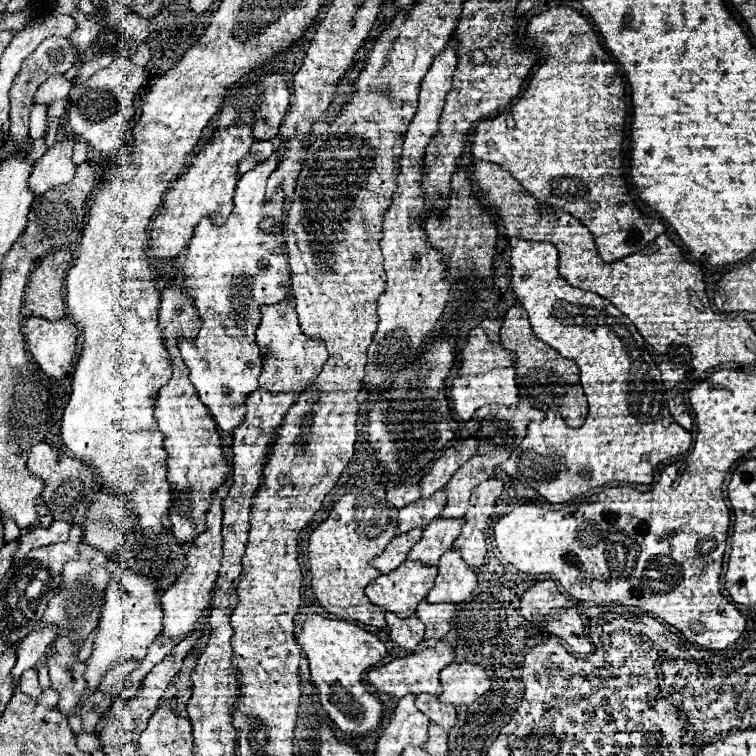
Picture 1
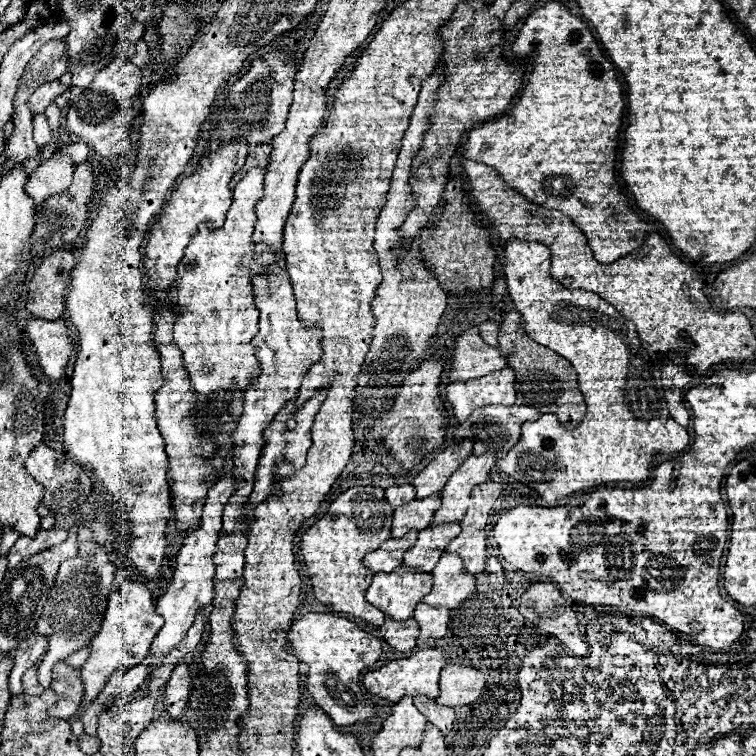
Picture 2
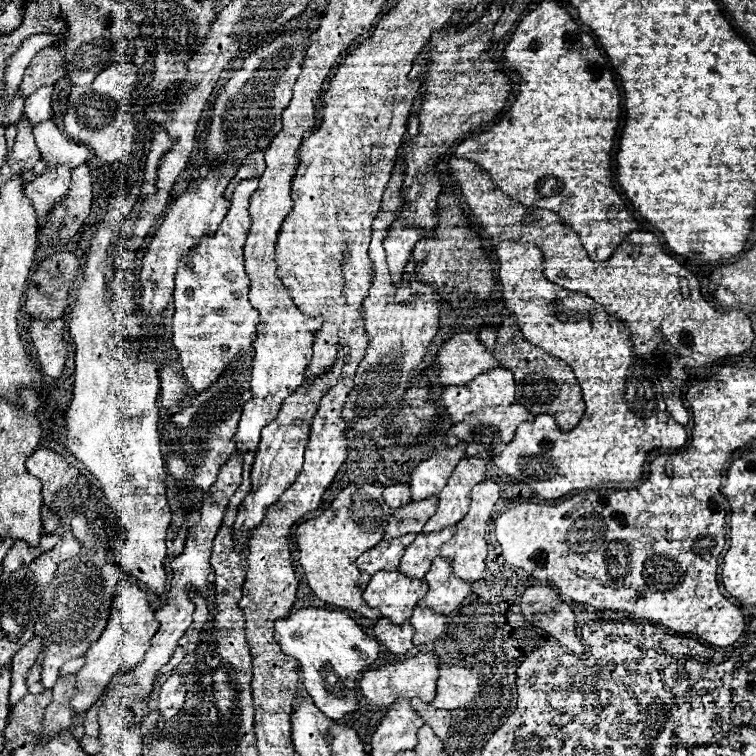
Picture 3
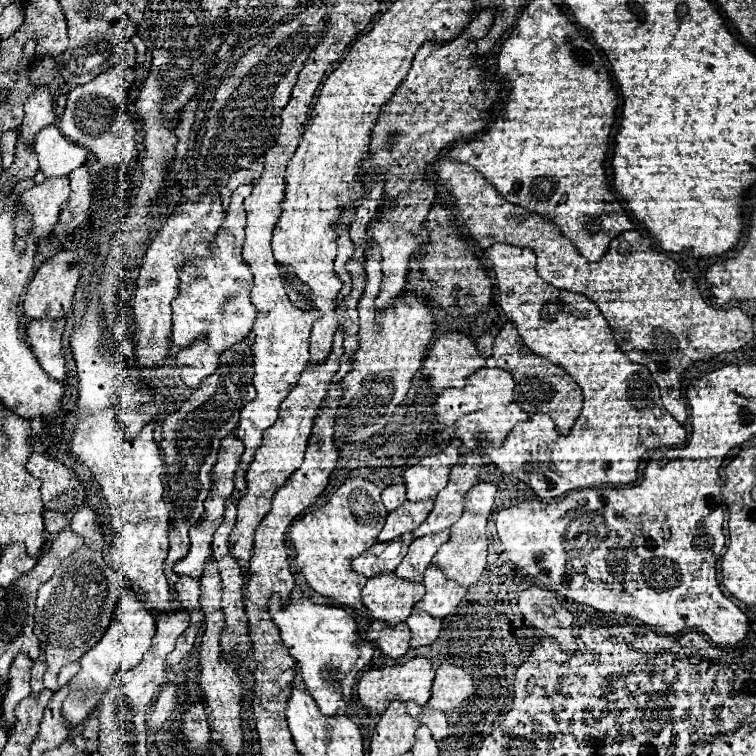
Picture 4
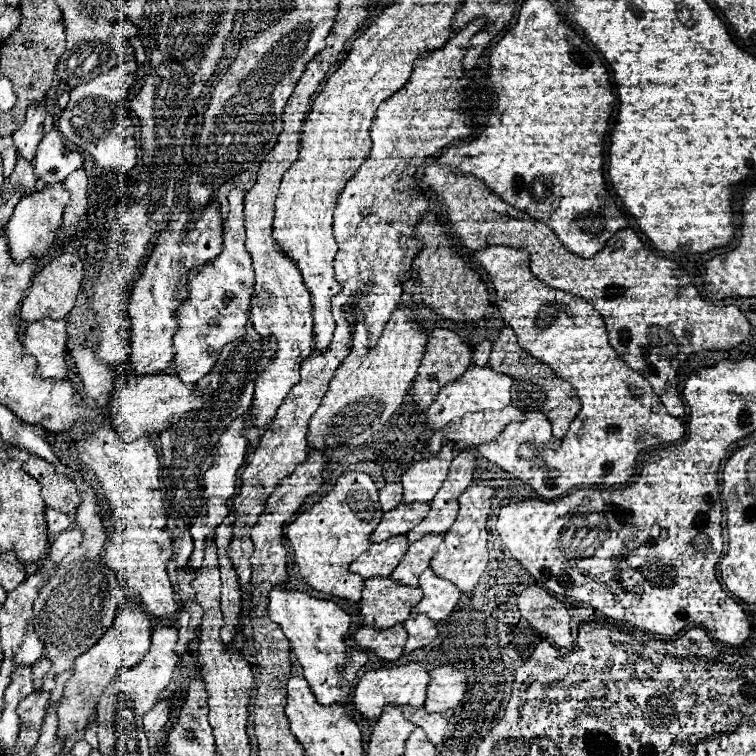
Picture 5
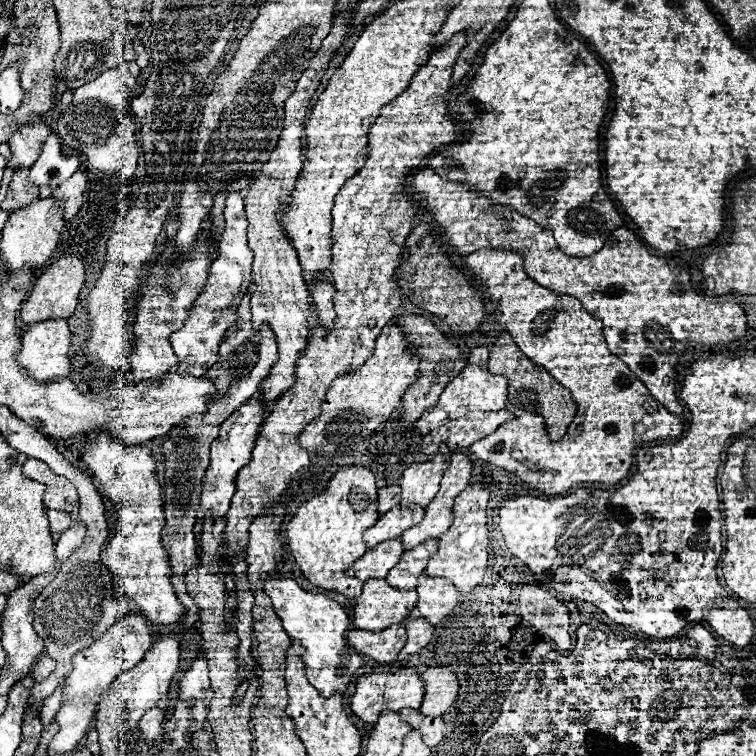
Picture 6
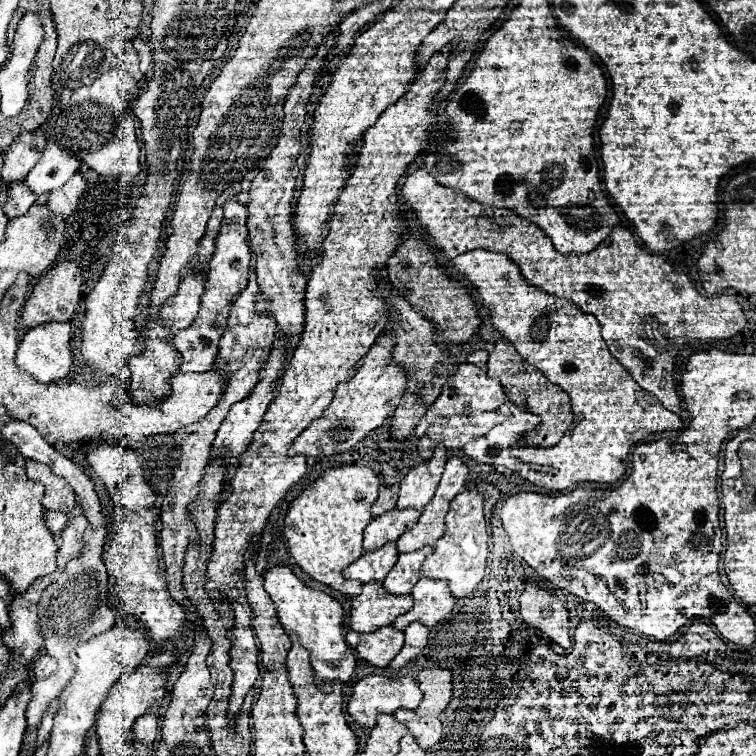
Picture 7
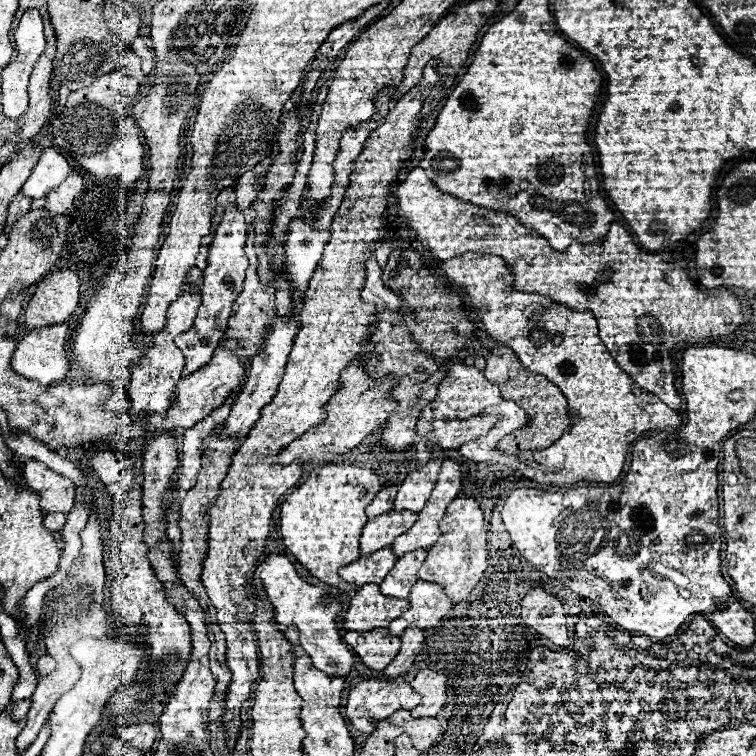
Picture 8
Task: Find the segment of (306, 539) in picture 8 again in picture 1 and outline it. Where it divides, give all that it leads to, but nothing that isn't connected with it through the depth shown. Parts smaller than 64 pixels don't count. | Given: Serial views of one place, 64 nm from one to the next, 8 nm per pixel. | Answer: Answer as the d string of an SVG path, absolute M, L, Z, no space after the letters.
M358 488L344 494L334 504L330 516L310 532L308 560L312 572L312 588L314 596L326 608L326 612L340 614L346 620L360 620L370 626L386 628L384 610L366 598L364 588L380 576L380 572L374 570L368 562L376 554L382 554L390 538L398 536L396 522L398 508L386 500L384 490Z

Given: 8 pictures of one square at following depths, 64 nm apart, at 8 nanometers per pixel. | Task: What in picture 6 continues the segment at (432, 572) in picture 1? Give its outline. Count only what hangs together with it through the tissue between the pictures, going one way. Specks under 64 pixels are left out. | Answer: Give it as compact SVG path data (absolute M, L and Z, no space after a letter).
M370 580L364 582L362 594L356 598L354 608L354 628L380 632L392 624L402 622L410 610L416 606L418 594L416 590L400 592L394 590L386 580Z

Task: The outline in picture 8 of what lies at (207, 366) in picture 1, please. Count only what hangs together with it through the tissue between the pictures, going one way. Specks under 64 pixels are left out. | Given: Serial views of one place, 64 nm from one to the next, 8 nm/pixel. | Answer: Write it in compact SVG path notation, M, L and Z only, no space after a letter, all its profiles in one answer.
M228 206L222 222L218 224L218 228L214 232L214 240L208 250L208 266L202 270L202 286L200 286L202 304L198 308L194 326L174 340L176 346L186 356L186 366L184 366L182 378L186 378L186 374L192 374L194 370L200 370L200 366L210 362L214 348L218 346L220 338L226 332L228 318L230 318L230 306L232 306L234 298L238 298L238 294L242 292L244 272L248 268L248 258L244 254L246 234L248 234L248 224L244 220L244 214L236 206Z

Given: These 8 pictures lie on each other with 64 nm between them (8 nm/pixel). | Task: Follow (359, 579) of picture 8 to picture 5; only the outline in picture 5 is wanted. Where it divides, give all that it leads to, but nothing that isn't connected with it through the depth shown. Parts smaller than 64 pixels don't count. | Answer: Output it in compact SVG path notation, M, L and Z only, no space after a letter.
M394 536L386 542L372 544L358 560L354 560L354 564L350 564L350 572L360 574L362 578L390 576L404 558L406 550L408 540L404 536Z

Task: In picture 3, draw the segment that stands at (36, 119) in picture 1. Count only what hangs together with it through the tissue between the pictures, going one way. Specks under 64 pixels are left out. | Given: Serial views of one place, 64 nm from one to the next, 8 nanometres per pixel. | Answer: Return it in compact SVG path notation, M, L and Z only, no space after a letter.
M50 120L42 122L34 128L34 138L36 138L36 146L38 146L40 156L46 162L46 166L68 164L70 168L76 168L86 162L88 148L64 138L60 128Z

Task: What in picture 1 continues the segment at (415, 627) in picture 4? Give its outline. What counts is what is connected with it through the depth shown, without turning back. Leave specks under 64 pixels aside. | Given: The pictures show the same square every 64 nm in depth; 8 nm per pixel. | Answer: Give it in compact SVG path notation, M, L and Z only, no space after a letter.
M420 602L416 608L416 616L422 620L422 624L426 626L426 634L424 640L436 638L442 640L442 636L450 630L450 620L454 614L456 606L454 604L428 604L428 602Z

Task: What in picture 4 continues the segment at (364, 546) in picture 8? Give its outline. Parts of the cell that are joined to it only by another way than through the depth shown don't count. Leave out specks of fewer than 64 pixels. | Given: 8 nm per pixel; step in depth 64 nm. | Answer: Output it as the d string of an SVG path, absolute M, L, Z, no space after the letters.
M422 500L422 502L404 502L398 506L394 512L386 516L386 524L382 532L378 534L376 542L388 542L390 538L398 538L406 532L416 530L432 512L434 502L432 500Z

